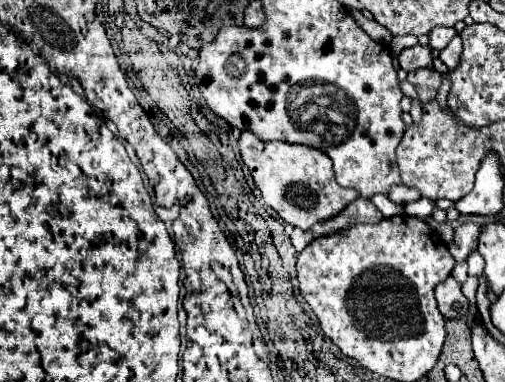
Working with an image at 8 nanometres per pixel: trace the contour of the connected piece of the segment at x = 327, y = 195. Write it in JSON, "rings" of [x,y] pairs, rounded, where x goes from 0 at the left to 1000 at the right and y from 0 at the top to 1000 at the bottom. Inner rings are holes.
{"rings":[[[495,343],[479,348],[471,380],[479,421],[495,442],[503,484],[519,500],[527,537],[535,537],[554,563],[554,573],[582,594],[606,605],[622,584],[665,568],[689,531],[713,516],[709,500],[673,490],[661,474],[653,411],[646,411],[630,390],[606,380],[574,380],[562,369],[519,374]]]}

